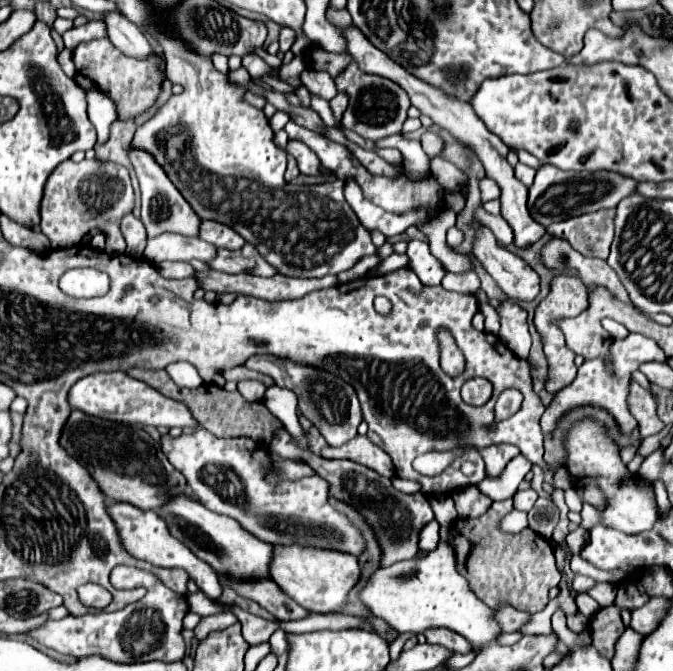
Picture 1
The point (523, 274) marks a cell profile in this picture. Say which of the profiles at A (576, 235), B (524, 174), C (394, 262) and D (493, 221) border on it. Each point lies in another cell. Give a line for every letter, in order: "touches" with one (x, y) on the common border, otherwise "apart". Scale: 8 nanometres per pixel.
A: apart
B: apart
C: apart
D: touches (491, 232)

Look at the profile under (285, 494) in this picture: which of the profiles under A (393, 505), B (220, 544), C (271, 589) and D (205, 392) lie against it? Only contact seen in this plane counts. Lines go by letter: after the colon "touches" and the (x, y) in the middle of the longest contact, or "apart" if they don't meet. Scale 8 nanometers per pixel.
A: touches (326, 481)
B: touches (231, 518)
C: apart
D: touches (232, 437)

